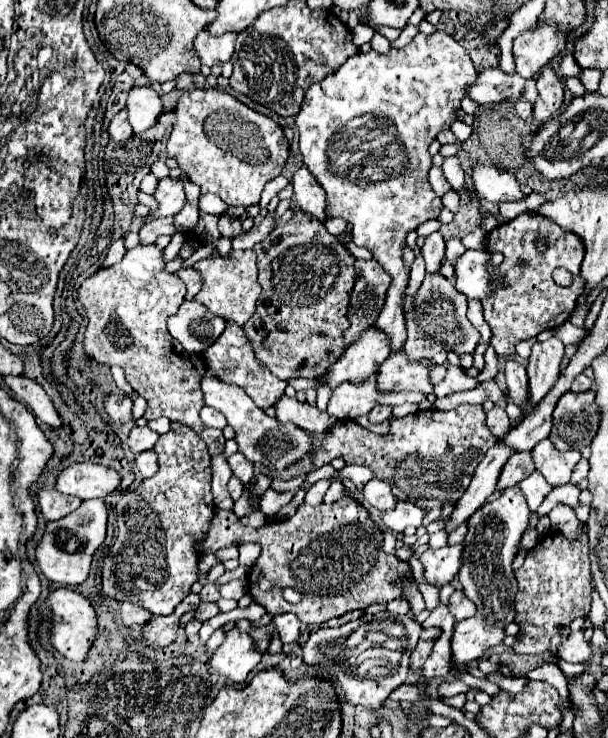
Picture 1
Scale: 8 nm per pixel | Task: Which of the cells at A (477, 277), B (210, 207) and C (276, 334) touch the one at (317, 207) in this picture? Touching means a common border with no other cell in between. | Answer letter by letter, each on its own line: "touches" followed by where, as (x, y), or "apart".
A: apart
B: apart
C: touches (309, 214)

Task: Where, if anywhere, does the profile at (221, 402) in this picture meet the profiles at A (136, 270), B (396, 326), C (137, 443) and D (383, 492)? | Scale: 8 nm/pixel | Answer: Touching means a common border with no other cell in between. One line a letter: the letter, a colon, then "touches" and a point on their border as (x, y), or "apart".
A: touches (201, 388)
B: apart
C: apart
D: apart

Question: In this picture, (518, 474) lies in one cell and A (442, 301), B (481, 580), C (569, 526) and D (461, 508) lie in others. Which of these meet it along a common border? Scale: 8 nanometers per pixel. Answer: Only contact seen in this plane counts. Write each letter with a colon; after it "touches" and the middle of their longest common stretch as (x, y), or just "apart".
A: apart
B: touches (509, 487)
C: apart
D: touches (501, 470)

